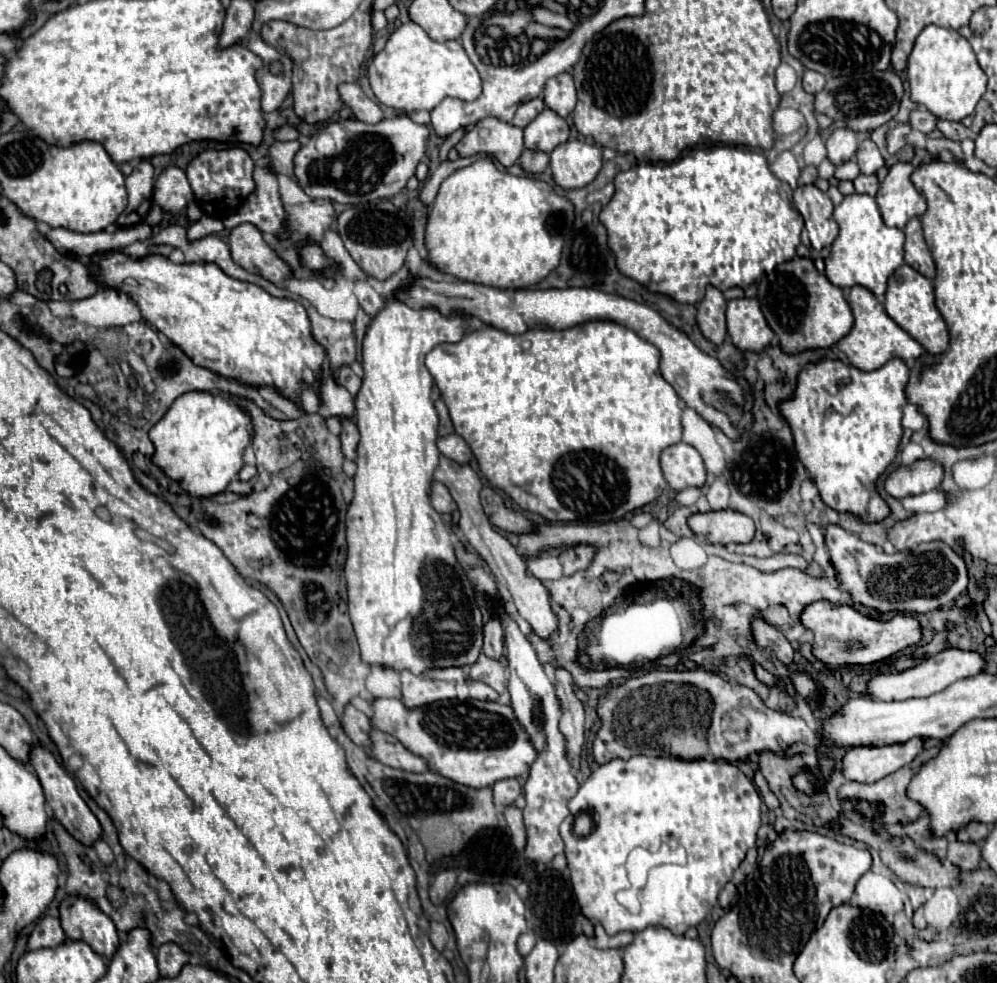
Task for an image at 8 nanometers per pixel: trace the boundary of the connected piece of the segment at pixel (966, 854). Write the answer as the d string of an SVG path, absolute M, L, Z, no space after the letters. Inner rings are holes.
M949 842L947 860L961 870L975 870L981 864L981 848L975 842Z

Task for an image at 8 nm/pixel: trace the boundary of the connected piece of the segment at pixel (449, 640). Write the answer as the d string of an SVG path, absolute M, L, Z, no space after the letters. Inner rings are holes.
M389 296L385 308L371 320L371 326L365 334L363 340L363 386L355 398L355 412L357 412L357 426L361 432L361 440L357 446L357 472L355 472L355 498L349 504L347 510L347 562L345 562L345 578L347 578L347 588L349 588L349 616L351 624L361 648L361 658L365 664L373 666L379 664L383 668L391 668L395 672L401 670L411 670L413 674L423 674L425 670L431 668L451 668L451 666L473 666L481 654L483 648L483 616L475 600L475 590L469 582L469 578L461 578L461 568L455 558L455 550L451 544L451 534L441 518L441 514L431 506L431 484L433 484L433 472L439 466L439 448L437 448L437 410L431 400L431 390L433 390L433 376L429 374L425 366L425 354L431 352L439 344L447 342L459 342L463 338L463 328L465 328L467 318L465 316L451 316L445 318L433 308L423 308L423 310L411 310L407 304L395 300Z

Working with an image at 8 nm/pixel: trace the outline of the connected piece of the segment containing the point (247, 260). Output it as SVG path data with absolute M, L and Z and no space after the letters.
M239 224L229 235L231 258L245 270L259 274L273 284L281 286L281 280L289 276L287 264L275 256L261 232L253 224Z

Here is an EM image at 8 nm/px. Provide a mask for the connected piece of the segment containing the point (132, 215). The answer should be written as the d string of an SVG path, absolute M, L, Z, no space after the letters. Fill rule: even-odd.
M141 160L133 174L125 178L125 186L127 186L127 194L129 194L129 204L125 208L125 212L117 218L117 226L119 228L129 228L129 226L137 226L145 220L145 214L149 212L153 200L153 166L147 160Z

